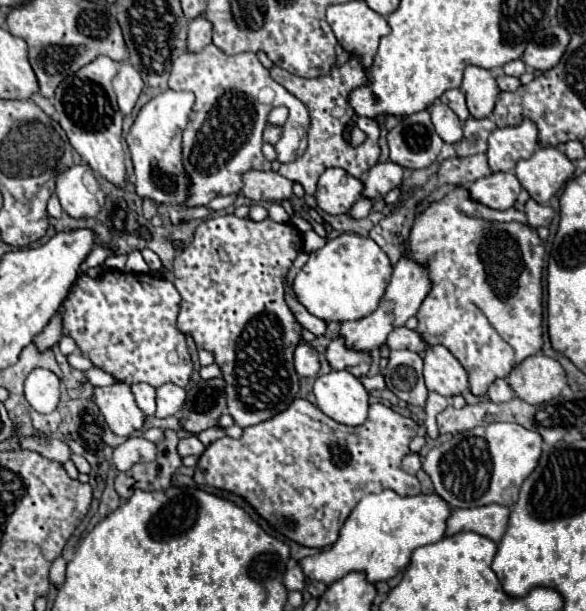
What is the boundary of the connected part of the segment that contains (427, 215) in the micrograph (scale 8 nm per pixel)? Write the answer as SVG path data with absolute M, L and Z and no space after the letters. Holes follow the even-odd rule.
M457 187L416 216L410 244L404 250L410 258L422 262L430 270L434 282L430 298L436 298L436 306L438 302L442 304L444 300L450 300L452 294L458 300L474 302L486 314L496 332L514 348L516 364L542 350L540 280L546 250L536 230L526 224L523 211L514 207L508 211L488 208L474 202L467 189ZM522 216L524 223L520 224Z

